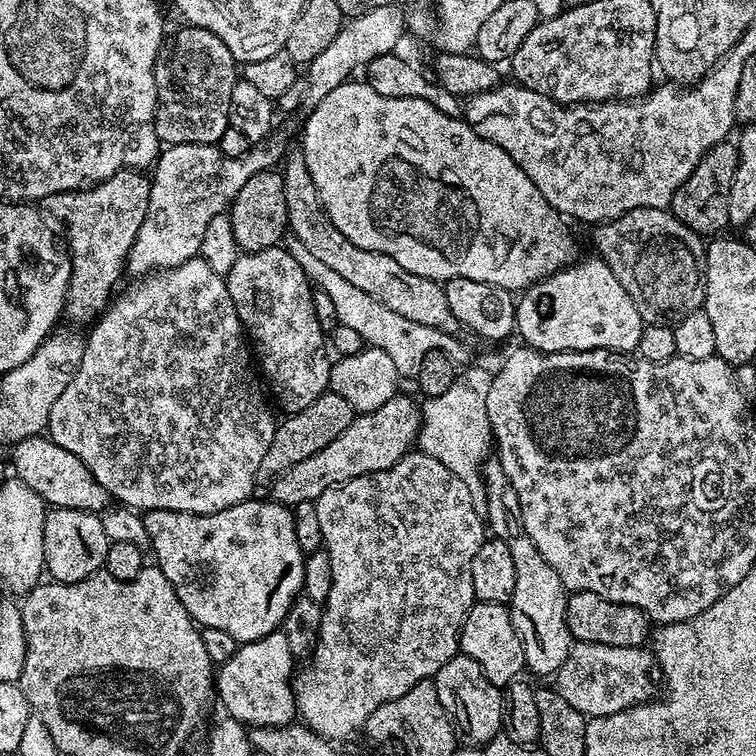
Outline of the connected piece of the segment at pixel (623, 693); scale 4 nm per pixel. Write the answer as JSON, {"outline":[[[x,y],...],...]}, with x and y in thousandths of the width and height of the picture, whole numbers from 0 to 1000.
{"outline":[[[791,849],[758,851],[733,896],[735,915],[775,950],[817,944],[841,931],[858,930],[874,905],[873,877],[856,856],[796,854]]]}

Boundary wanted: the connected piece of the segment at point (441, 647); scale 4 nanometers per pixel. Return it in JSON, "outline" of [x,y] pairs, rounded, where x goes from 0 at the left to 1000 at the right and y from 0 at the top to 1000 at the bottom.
{"outline":[[[554,595],[538,598],[526,611],[511,622],[491,624],[487,630],[475,630],[463,638],[452,638],[431,653],[421,657],[421,692],[426,696],[426,725],[437,738],[437,754],[442,758],[442,770],[437,770],[437,786],[426,800],[426,828],[418,835],[418,849],[410,864],[413,880],[390,890],[386,902],[386,917],[392,921],[392,946],[419,974],[429,975],[435,981],[455,981],[459,974],[475,970],[480,964],[484,950],[500,939],[511,929],[529,923],[560,899],[571,899],[598,868],[604,866],[608,854],[608,829],[620,804],[631,798],[627,786],[627,770],[622,770],[622,743],[627,743],[627,733],[632,733],[632,722],[643,713],[643,693],[638,677],[630,673],[631,663],[616,648],[616,638],[611,632],[601,632],[579,606],[569,606],[569,601]]]}

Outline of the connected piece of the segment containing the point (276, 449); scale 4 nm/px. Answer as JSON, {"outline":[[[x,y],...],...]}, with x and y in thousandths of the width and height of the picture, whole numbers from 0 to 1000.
{"outline":[[[438,516],[415,526],[415,532],[405,537],[405,542],[377,549],[376,556],[372,554],[365,562],[362,585],[357,585],[357,595],[352,595],[352,606],[347,606],[347,616],[339,628],[340,636],[348,638],[349,634],[353,636],[356,632],[370,630],[378,622],[384,622],[389,611],[401,611],[403,606],[410,606],[410,601],[421,601],[426,590],[442,585],[442,579],[447,579],[447,574],[452,574],[452,569],[463,563],[467,549],[463,532],[458,532],[458,526]]]}

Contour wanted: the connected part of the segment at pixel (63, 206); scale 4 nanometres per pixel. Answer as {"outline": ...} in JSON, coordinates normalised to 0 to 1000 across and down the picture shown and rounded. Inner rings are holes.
{"outline":[[[163,222],[156,230],[140,235],[132,243],[122,245],[120,249],[104,249],[101,254],[66,257],[57,265],[57,279],[75,298],[79,295],[85,300],[82,312],[87,319],[90,341],[95,348],[95,365],[91,369],[90,388],[85,396],[83,417],[91,418],[98,427],[120,430],[149,396],[151,385],[148,386],[148,384],[152,381],[159,362],[165,361],[169,337],[177,325],[177,315],[183,315],[183,304],[188,304],[200,250],[201,239],[189,226]]]}

